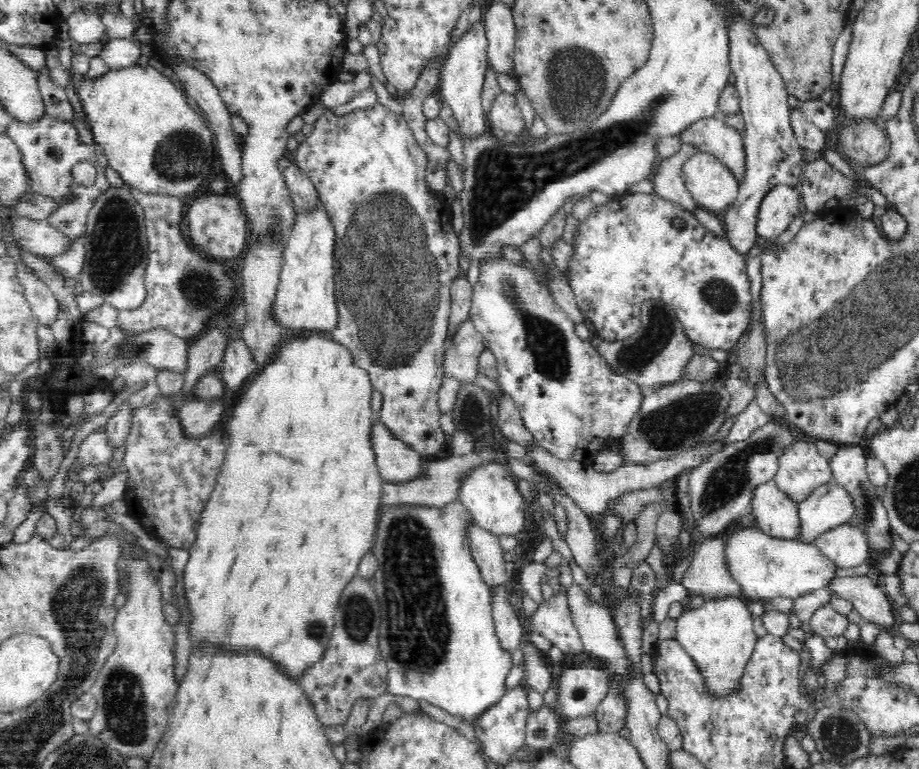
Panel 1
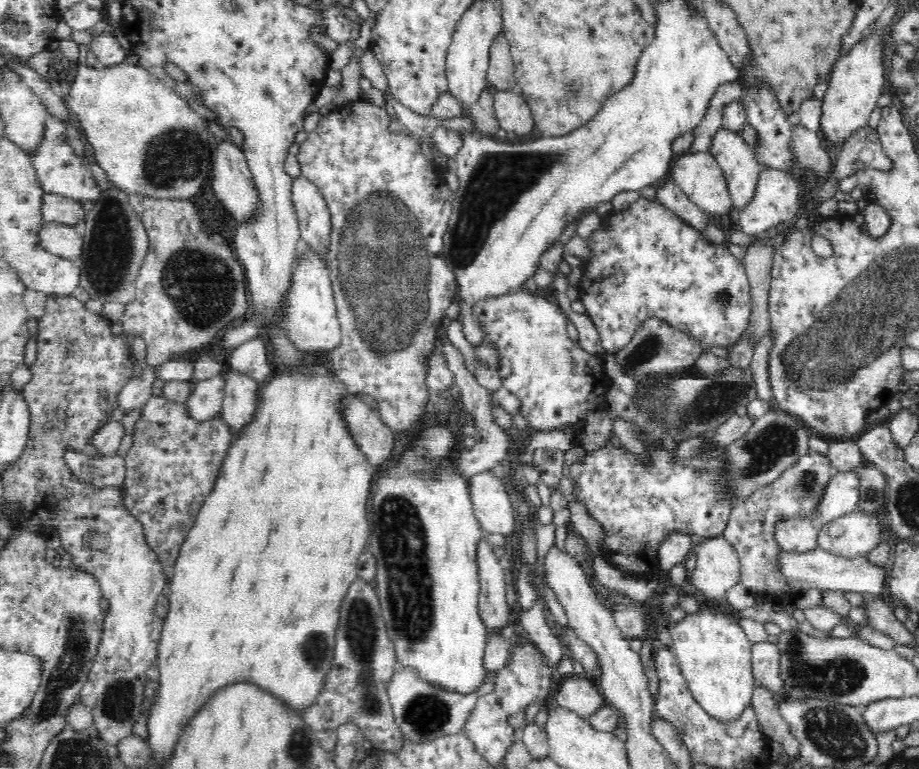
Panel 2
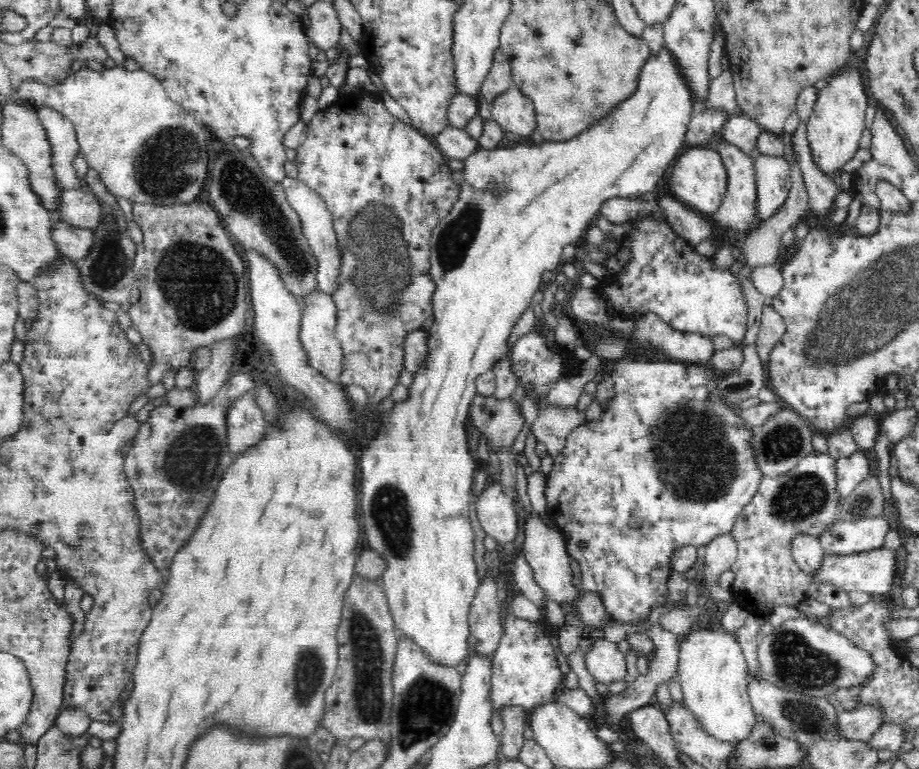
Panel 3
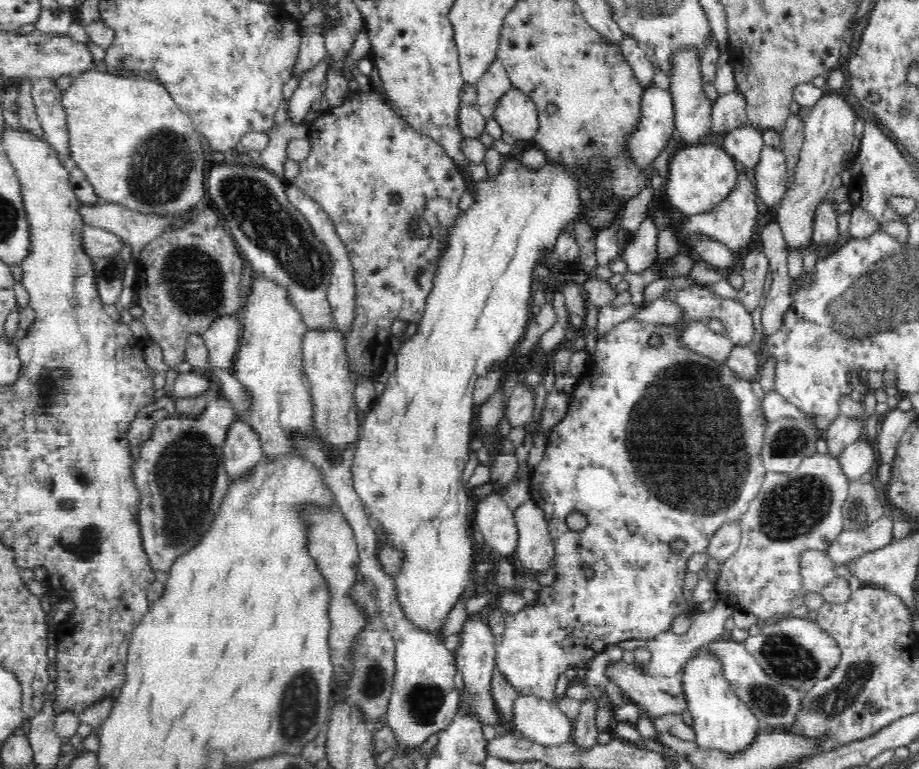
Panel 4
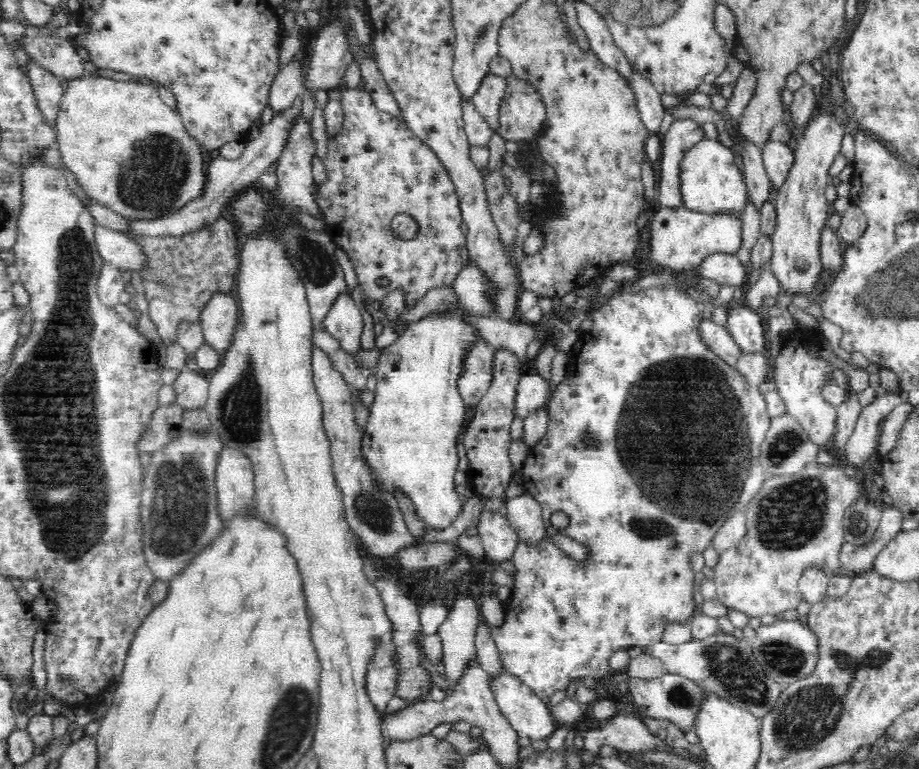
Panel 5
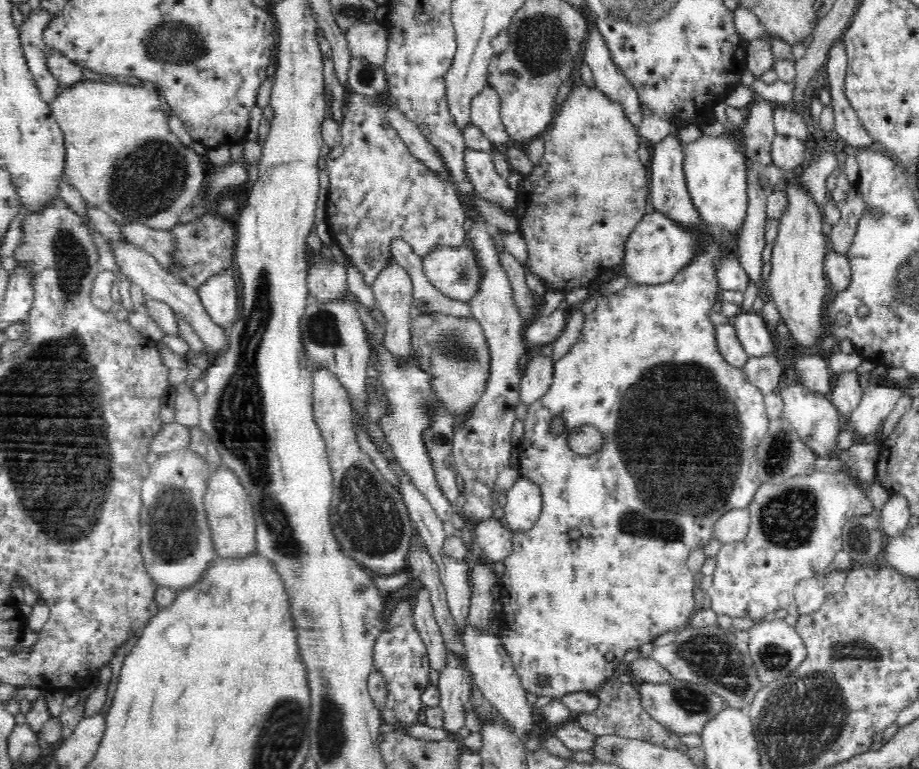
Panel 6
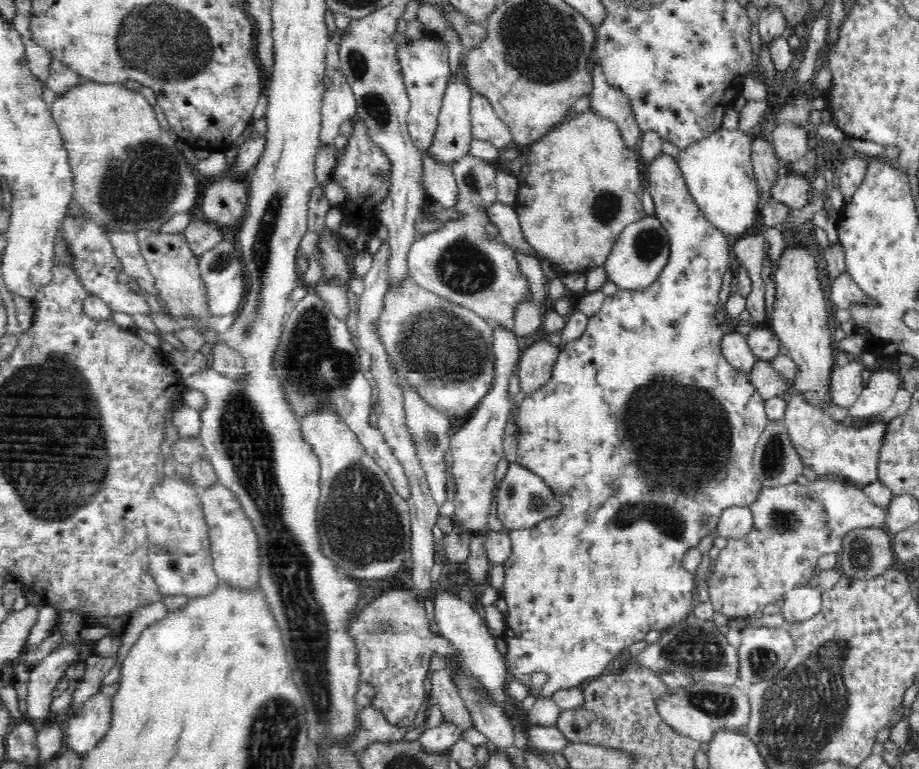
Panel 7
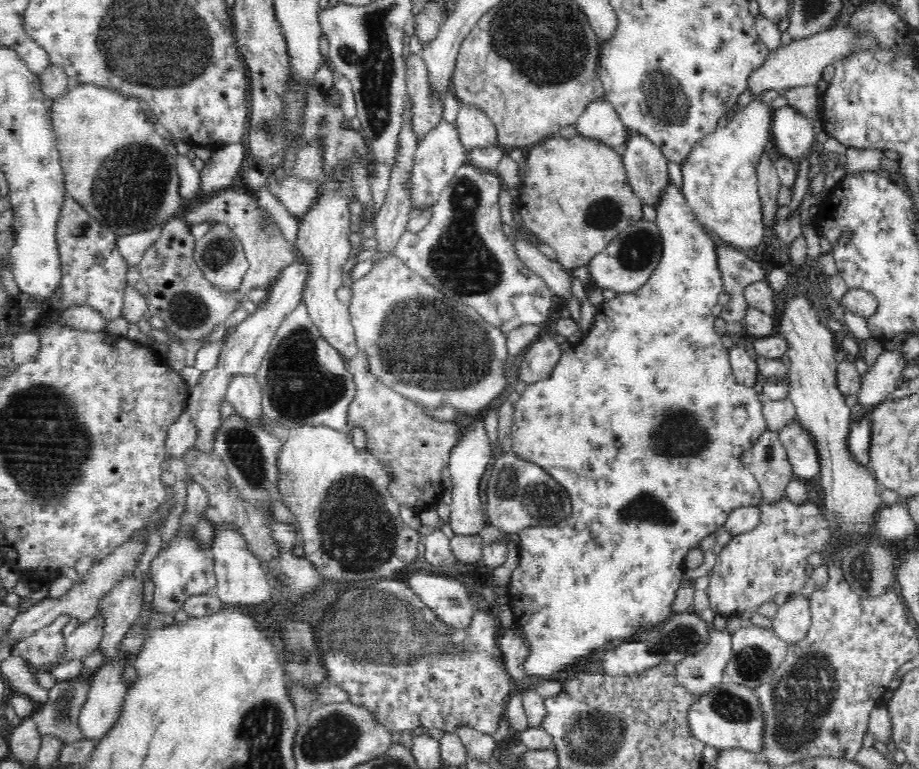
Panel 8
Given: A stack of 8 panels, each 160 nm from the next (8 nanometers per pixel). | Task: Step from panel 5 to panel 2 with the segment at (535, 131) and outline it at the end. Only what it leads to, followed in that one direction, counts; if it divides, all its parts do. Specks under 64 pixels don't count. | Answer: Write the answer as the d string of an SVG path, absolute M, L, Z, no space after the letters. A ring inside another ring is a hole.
M511 91L496 92L493 95L493 106L499 127L507 133L525 135L534 130L531 109L521 95Z

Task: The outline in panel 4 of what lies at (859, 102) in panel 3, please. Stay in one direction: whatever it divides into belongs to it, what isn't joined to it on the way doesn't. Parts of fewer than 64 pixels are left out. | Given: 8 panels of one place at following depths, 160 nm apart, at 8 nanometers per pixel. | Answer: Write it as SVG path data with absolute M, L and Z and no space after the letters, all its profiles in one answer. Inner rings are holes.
M825 92L824 97L809 109L803 120L804 140L798 164L793 168L789 187L774 208L776 222L782 230L786 248L794 254L804 254L812 248L814 222L818 206L830 197L833 178L852 156L856 113L843 96Z

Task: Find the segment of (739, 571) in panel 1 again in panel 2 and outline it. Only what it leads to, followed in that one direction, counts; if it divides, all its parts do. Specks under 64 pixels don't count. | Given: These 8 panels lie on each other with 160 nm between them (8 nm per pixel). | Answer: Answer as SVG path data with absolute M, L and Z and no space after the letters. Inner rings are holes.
M816 548L804 554L782 552L782 571L797 593L809 589L844 591L881 596L886 590L886 567L873 564L868 556L845 557Z

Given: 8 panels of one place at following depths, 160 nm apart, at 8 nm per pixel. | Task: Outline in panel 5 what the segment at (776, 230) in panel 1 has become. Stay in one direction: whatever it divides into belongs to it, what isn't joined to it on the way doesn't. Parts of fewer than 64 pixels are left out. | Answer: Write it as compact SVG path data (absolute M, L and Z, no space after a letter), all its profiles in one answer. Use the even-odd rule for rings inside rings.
M770 140L761 149L763 162L772 181L772 188L777 190L783 185L795 162L795 152L786 143Z

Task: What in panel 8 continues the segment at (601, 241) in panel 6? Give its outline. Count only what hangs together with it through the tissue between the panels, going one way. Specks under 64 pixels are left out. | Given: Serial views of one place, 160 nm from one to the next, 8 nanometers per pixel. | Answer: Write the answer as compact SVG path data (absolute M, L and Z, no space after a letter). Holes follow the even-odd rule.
M576 134L570 138L551 136L550 138L545 139L542 143L531 146L530 153L521 162L521 193L519 196L519 202L516 204L517 212L520 214L520 221L539 238L542 244L551 246L554 250L556 250L559 263L567 270L580 268L580 266L586 266L587 262L593 256L596 256L596 254L602 251L612 238L618 236L618 234L622 233L622 230L626 230L626 228L634 224L634 222L643 220L643 204L634 192L632 192L632 189L627 185L625 172L624 169L622 169L622 159L620 159L620 155L621 154L616 154L614 150L598 144L598 142L584 140Z

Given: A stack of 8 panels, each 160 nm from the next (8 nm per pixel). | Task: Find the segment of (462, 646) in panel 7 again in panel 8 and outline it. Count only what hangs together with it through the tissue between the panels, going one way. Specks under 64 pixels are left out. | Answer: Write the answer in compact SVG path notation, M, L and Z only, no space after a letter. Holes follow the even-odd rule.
M431 571L412 572L406 580L411 591L434 614L448 626L464 630L468 625L474 606L466 594L466 588L450 578L433 576Z

